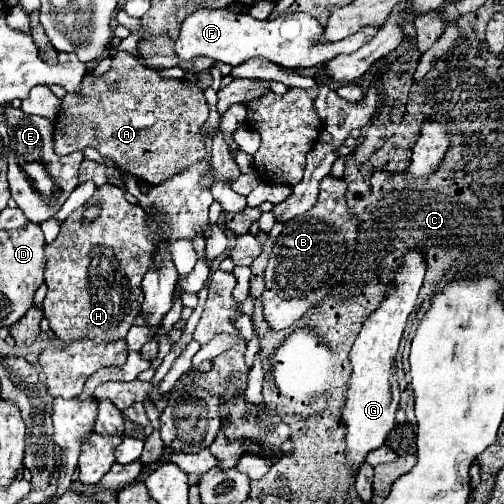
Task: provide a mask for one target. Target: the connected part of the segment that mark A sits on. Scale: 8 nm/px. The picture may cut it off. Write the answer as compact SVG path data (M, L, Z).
M116 52L112 56L112 66L102 76L86 74L80 94L66 94L62 108L54 126L54 152L58 156L72 154L84 148L96 148L106 158L112 158L120 168L128 170L138 180L148 182L150 186L162 184L170 176L176 176L204 160L206 150L200 142L198 130L208 120L208 104L204 92L188 84L186 80L170 80L158 76L156 70L142 66L132 54Z

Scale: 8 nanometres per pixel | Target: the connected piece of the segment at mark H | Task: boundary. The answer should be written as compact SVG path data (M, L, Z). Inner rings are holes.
M100 186L96 194L82 208L74 210L64 222L58 238L52 244L46 244L46 298L44 298L44 316L50 322L54 334L64 342L90 338L96 344L116 342L126 338L128 330L134 324L134 318L140 314L142 306L142 278L149 270L154 270L154 244L156 230L148 222L146 210L136 204L130 204L124 198L124 192L118 186ZM90 204L100 206L100 214L92 222L84 222L84 212Z

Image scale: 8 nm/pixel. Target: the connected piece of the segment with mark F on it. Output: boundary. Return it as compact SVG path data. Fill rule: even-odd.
M228 8L218 10L198 10L190 14L180 28L180 36L176 40L176 54L182 60L192 60L198 56L208 56L218 62L226 62L238 66L250 58L268 58L270 62L284 68L308 68L320 66L336 58L338 54L350 54L366 44L376 34L374 26L370 30L360 30L342 42L330 42L326 46L318 46L318 38L322 36L320 22L308 12L282 14L276 20L256 20L250 14L232 12Z

